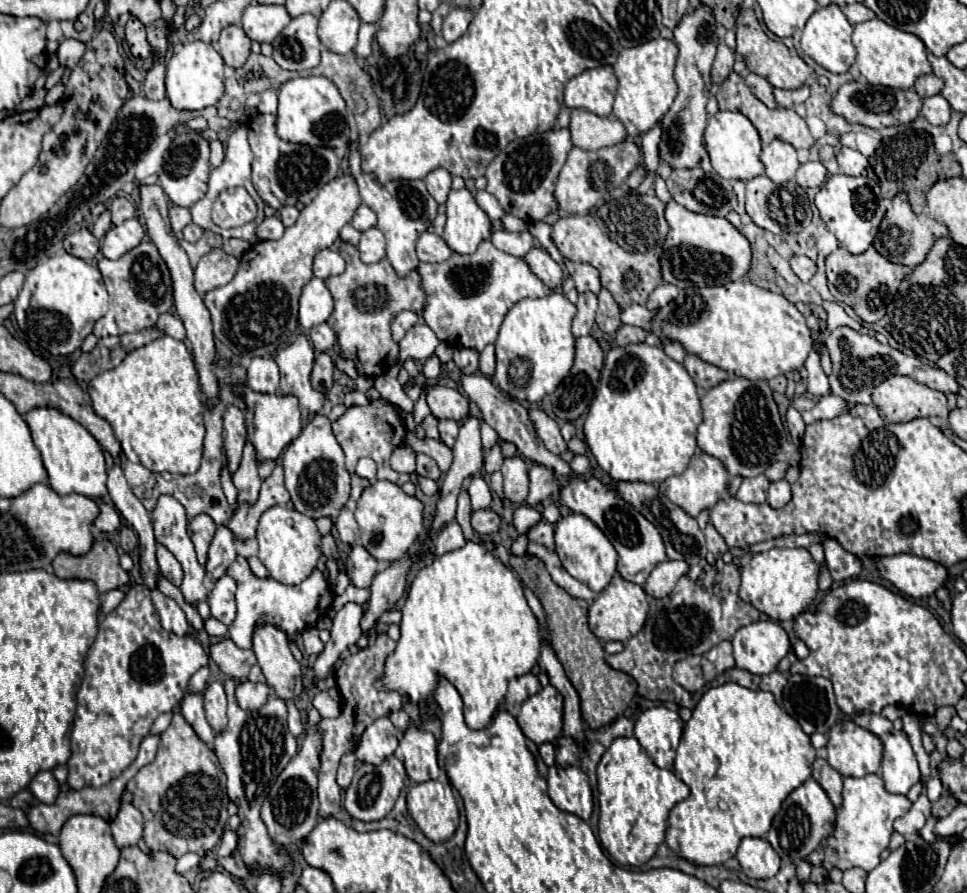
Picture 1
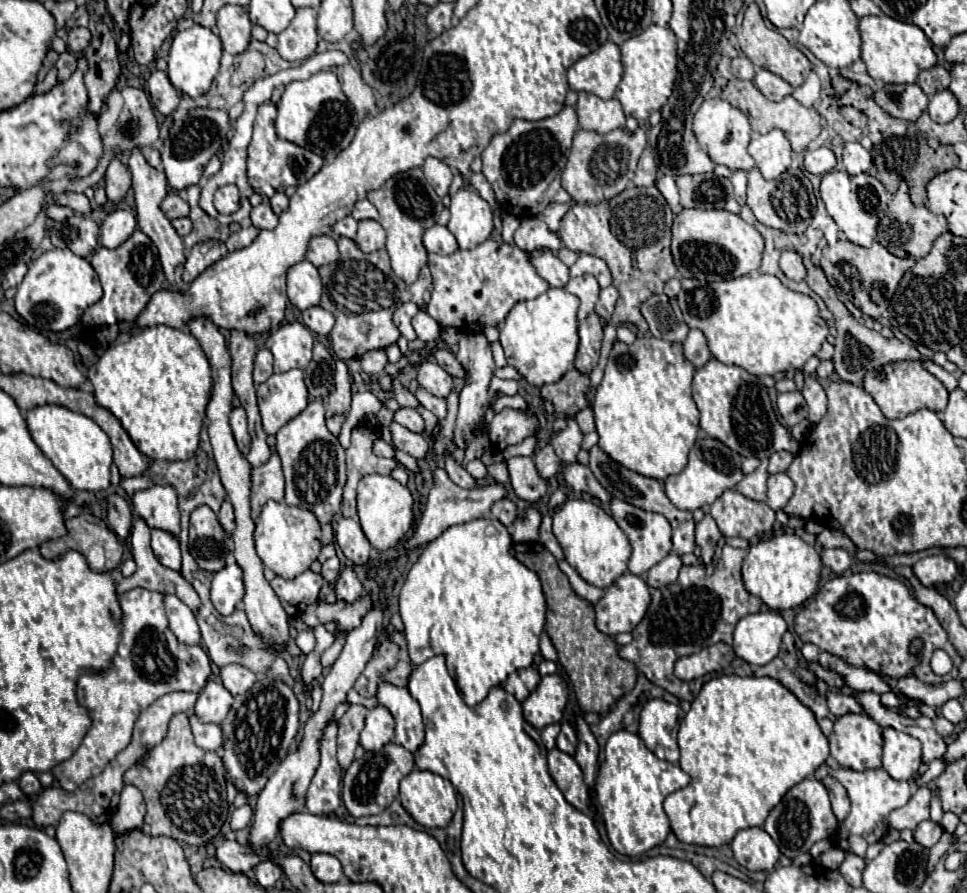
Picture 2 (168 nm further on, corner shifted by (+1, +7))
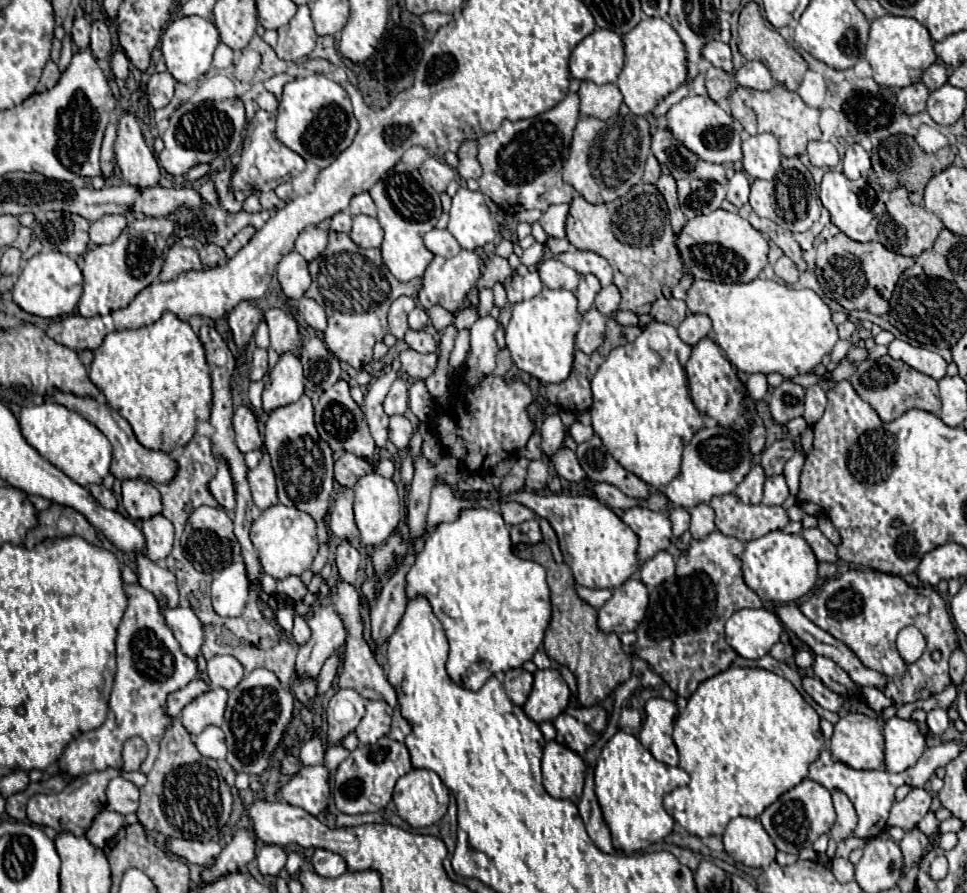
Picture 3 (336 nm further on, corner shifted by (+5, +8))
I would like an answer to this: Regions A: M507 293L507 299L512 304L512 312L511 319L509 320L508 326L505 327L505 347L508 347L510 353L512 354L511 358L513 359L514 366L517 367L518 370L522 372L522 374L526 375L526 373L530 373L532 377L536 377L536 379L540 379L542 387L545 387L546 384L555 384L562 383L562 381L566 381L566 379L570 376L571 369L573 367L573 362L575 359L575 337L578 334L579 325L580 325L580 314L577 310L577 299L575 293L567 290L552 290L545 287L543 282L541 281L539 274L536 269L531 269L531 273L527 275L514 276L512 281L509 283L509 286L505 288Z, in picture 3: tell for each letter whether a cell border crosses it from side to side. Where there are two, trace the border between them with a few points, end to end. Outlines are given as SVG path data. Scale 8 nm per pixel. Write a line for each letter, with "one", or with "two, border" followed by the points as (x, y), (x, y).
A: two, border (544, 286), (534, 296), (515, 302), (512, 305)

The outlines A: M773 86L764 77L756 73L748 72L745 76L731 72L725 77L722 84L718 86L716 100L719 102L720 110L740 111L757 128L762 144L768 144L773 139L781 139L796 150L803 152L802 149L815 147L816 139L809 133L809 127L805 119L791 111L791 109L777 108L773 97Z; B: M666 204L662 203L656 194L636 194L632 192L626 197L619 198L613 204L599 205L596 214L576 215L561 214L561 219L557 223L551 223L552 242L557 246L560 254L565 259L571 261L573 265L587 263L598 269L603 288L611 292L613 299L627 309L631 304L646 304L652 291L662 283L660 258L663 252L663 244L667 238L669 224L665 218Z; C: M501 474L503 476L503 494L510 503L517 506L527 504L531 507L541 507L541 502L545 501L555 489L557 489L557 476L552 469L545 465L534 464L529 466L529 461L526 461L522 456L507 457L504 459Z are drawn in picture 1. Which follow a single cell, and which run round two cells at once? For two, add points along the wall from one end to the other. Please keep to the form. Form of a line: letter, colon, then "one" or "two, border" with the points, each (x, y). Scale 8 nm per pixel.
A: two, border (744, 76), (743, 79), (748, 88), (765, 104), (771, 108), (776, 108)
B: one
C: two, border (529, 466), (527, 470), (529, 490), (525, 502)

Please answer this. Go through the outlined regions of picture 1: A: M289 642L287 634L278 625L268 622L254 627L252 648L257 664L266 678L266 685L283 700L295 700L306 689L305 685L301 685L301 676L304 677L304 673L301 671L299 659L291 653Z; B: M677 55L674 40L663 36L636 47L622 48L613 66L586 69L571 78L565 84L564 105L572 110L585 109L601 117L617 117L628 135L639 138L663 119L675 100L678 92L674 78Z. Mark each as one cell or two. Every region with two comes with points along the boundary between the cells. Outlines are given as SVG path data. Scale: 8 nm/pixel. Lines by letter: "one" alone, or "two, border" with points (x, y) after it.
A: one
B: two, border (612, 66), (617, 79), (611, 109), (612, 115)

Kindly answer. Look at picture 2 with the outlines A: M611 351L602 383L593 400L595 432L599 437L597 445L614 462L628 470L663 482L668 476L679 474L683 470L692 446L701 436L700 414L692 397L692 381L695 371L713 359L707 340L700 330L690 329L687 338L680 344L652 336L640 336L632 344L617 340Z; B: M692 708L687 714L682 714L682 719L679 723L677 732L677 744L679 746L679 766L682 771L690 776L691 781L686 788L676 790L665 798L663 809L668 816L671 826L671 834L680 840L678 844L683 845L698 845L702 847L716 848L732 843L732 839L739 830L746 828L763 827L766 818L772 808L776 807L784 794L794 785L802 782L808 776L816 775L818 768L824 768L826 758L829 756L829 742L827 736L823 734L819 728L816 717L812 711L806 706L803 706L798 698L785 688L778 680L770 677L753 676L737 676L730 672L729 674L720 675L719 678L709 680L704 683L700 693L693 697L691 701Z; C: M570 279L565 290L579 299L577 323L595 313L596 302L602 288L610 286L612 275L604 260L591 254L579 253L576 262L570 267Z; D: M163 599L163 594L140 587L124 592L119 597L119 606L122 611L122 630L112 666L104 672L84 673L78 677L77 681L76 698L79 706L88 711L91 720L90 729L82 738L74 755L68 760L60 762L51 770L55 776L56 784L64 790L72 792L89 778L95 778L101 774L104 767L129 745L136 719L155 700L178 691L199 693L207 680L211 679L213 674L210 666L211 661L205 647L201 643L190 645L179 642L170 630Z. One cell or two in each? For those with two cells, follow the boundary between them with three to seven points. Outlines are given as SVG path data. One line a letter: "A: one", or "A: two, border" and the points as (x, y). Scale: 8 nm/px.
A: two, border (682, 343), (683, 355), (697, 368)
B: one
C: two, border (571, 277), (590, 273), (595, 278), (600, 289)
D: one

